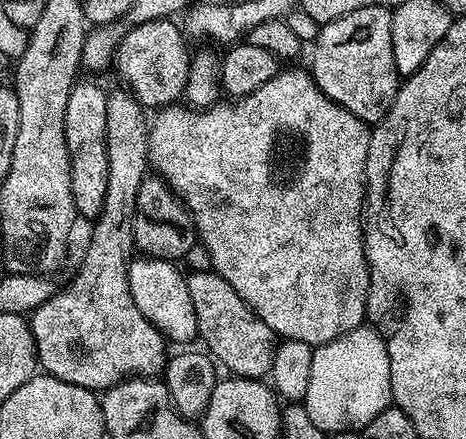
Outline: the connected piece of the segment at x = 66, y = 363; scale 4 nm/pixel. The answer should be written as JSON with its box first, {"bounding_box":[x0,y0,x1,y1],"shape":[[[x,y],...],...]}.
{"bounding_box":[29,90,168,390],"shape":[[[123,90],[123,92],[110,92],[106,97],[107,100],[107,128],[106,128],[106,150],[108,160],[108,188],[104,197],[103,210],[98,218],[93,221],[94,233],[90,236],[90,245],[86,248],[86,253],[82,256],[82,265],[78,268],[78,273],[70,280],[67,288],[59,287],[54,295],[48,298],[48,302],[44,302],[37,308],[35,312],[29,313],[30,329],[34,335],[36,342],[36,350],[38,351],[38,363],[41,371],[47,376],[55,376],[64,382],[72,382],[76,386],[84,386],[91,390],[105,390],[113,388],[115,384],[120,384],[124,380],[131,378],[158,378],[165,373],[166,362],[168,359],[167,341],[161,332],[154,328],[148,318],[144,318],[144,314],[140,314],[140,310],[136,310],[136,306],[132,302],[132,290],[130,289],[130,261],[135,255],[134,247],[134,215],[138,213],[136,206],[136,194],[140,194],[140,186],[144,177],[148,172],[148,116],[144,111],[142,104],[134,97],[133,92]]]}

